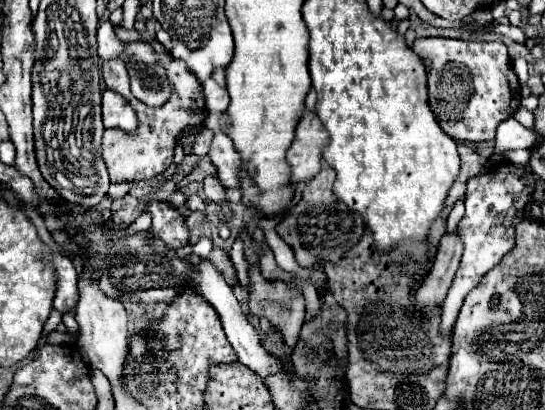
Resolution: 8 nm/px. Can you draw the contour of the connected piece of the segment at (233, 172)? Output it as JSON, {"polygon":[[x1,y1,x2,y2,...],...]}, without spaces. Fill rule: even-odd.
{"polygon":[[209,113,207,115,205,127,215,133,213,143,211,143,211,151,207,157,217,167,217,171,219,171,217,179,221,181,221,185,225,189,229,189,229,187,239,187,239,165,241,163,239,163,237,151,233,149,233,141,229,141,229,137,219,127,223,117,225,117,223,113]]}

